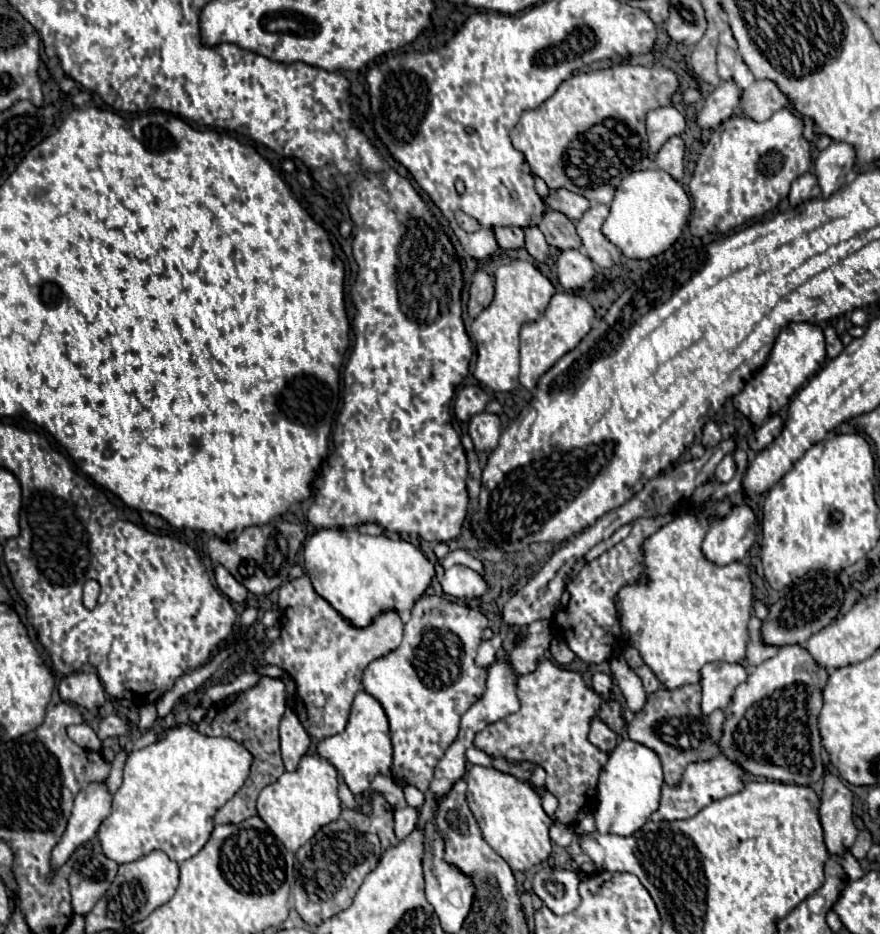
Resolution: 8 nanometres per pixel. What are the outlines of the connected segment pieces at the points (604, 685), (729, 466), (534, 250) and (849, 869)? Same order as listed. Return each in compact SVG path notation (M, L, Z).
M595 672L595 674L593 674L593 690L595 690L595 692L599 692L601 696L609 696L611 688L613 688L611 676L607 676L607 674L603 674L603 672Z
M725 456L725 458L719 462L717 470L715 470L713 482L727 484L727 482L733 478L733 474L735 474L735 462L733 462L733 456Z
M537 226L525 228L525 250L539 262L549 258L549 246L547 246L547 242Z
M847 852L847 856L843 858L843 870L845 870L845 874L851 878L851 880L859 880L859 878L863 878L863 870L861 870L861 866L859 866L859 862Z

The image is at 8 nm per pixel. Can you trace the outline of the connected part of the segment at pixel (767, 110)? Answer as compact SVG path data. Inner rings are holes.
M757 80L747 90L743 90L741 104L743 104L745 116L761 122L761 120L771 118L775 110L789 106L791 100L779 90L779 86L775 86L775 82Z

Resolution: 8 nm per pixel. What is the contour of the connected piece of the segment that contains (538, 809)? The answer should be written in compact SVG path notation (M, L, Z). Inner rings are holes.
M473 766L467 776L467 802L469 808L483 832L485 842L513 868L513 870L529 870L541 862L545 862L551 854L551 818L545 814L541 806L541 798L535 790L519 782L509 774L501 774L499 770Z

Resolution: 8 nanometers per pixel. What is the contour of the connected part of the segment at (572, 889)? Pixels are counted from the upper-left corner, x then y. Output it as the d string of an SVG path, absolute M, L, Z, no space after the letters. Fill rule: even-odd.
M545 866L533 878L533 890L553 914L569 914L579 906L579 878L569 870Z

